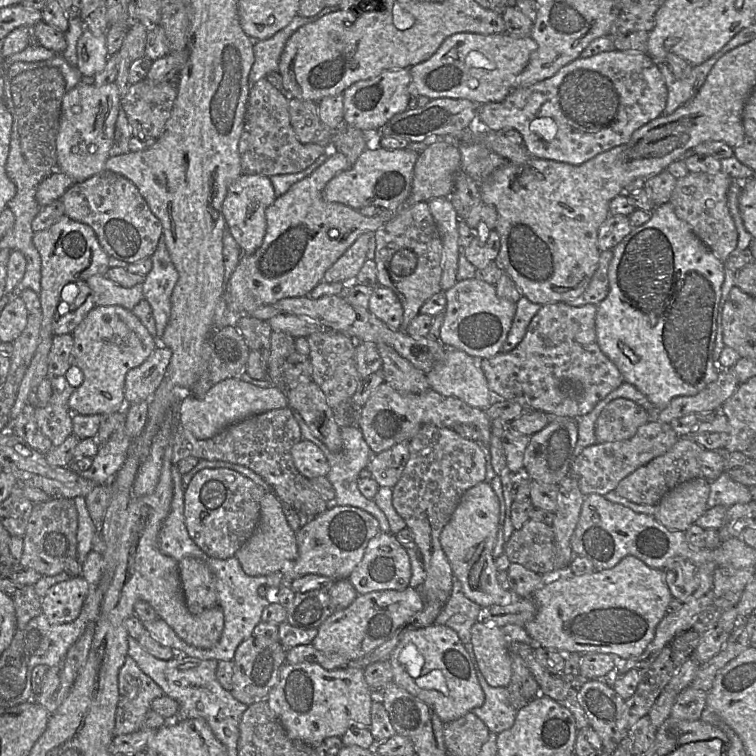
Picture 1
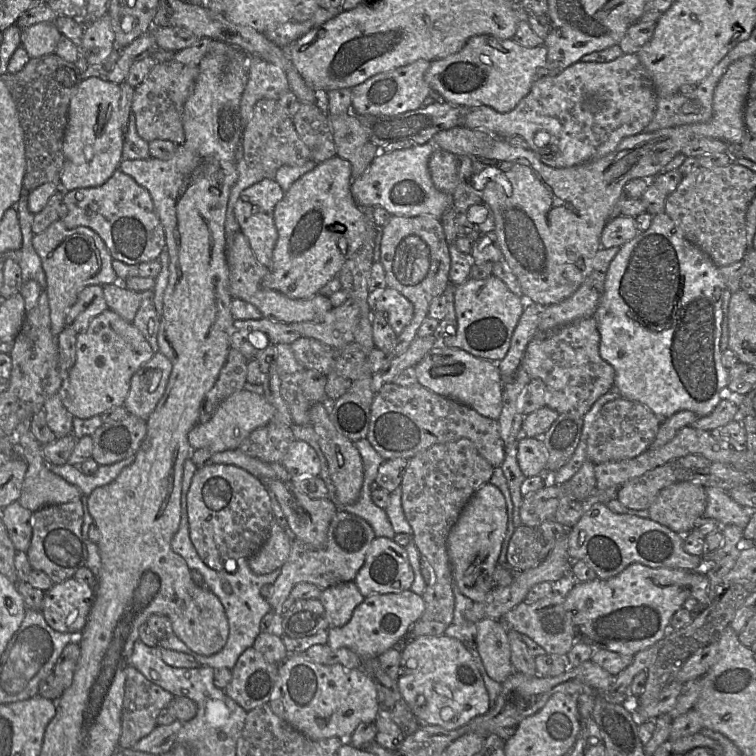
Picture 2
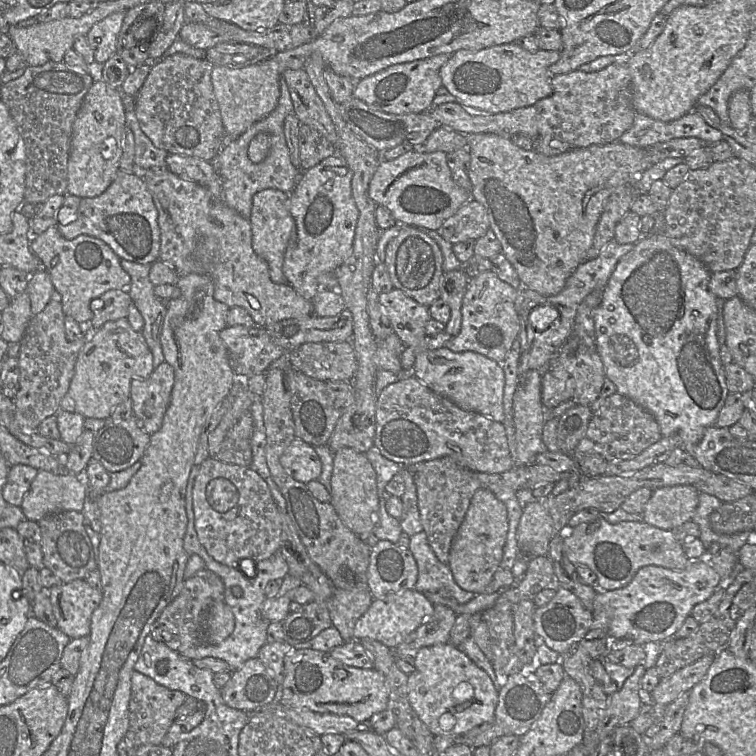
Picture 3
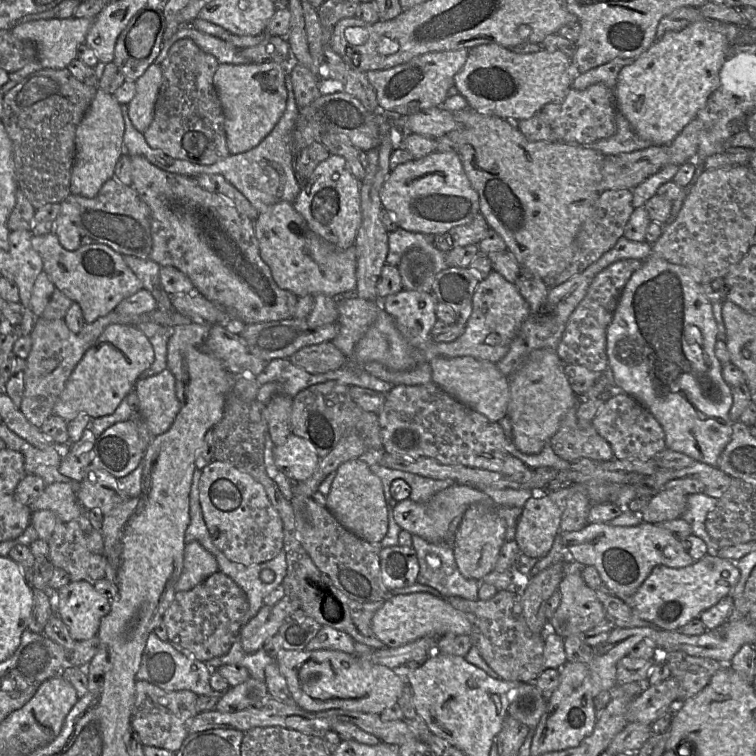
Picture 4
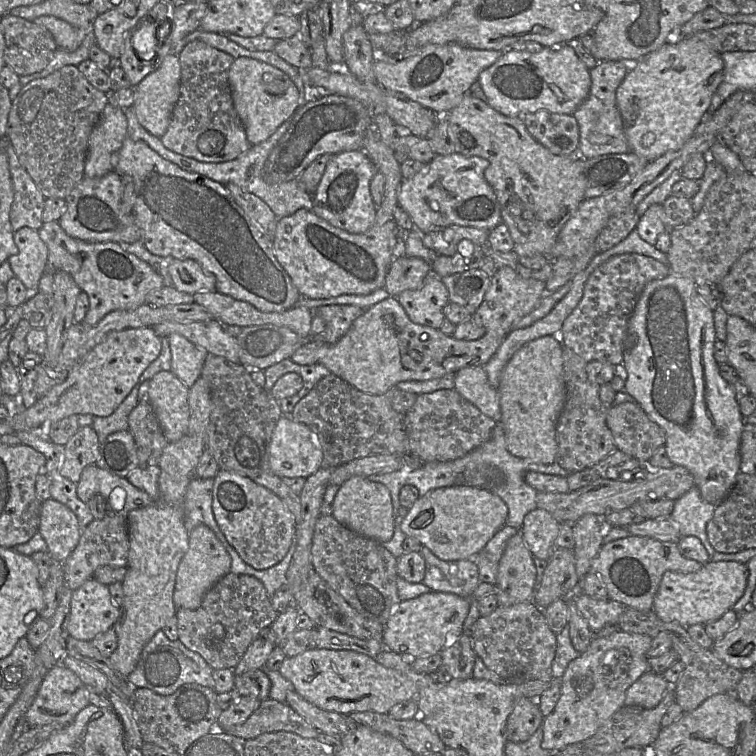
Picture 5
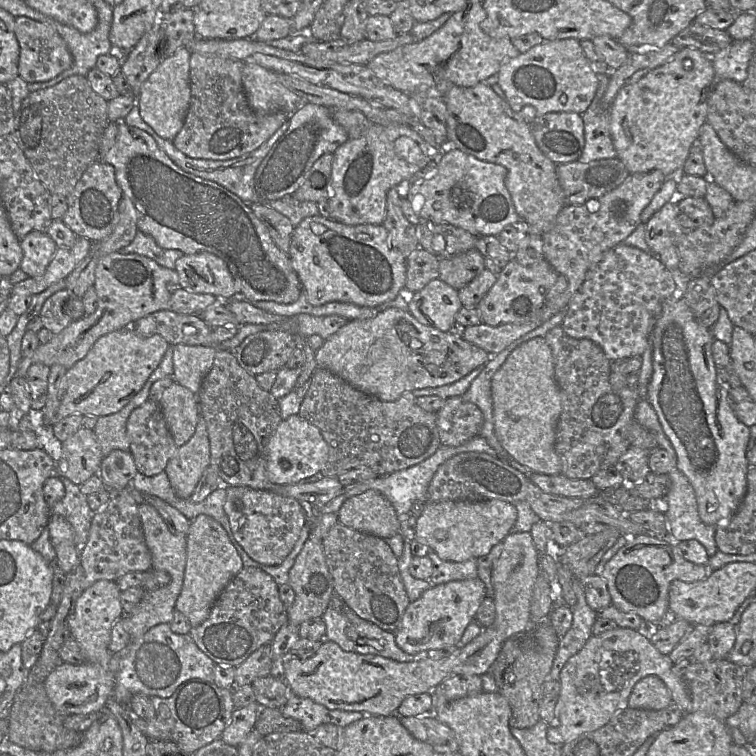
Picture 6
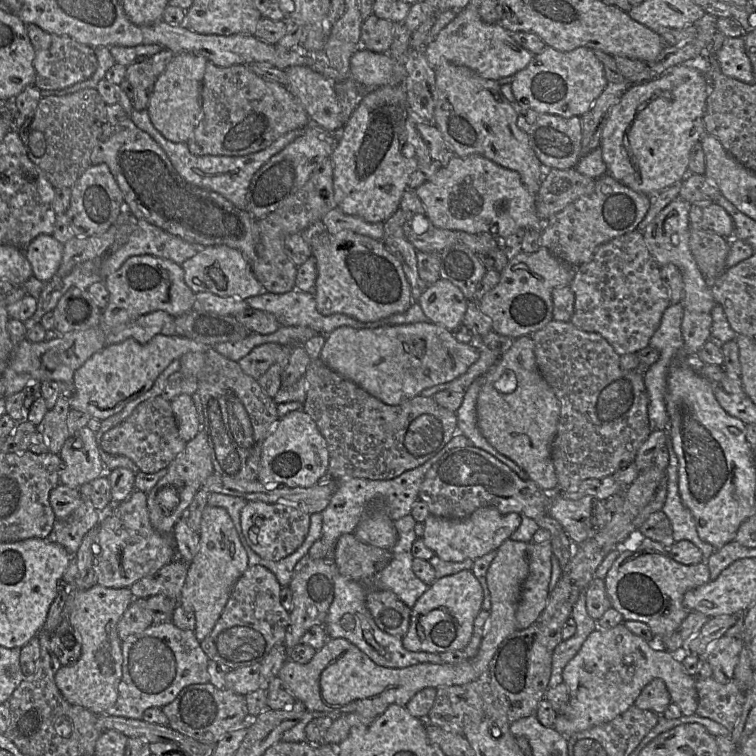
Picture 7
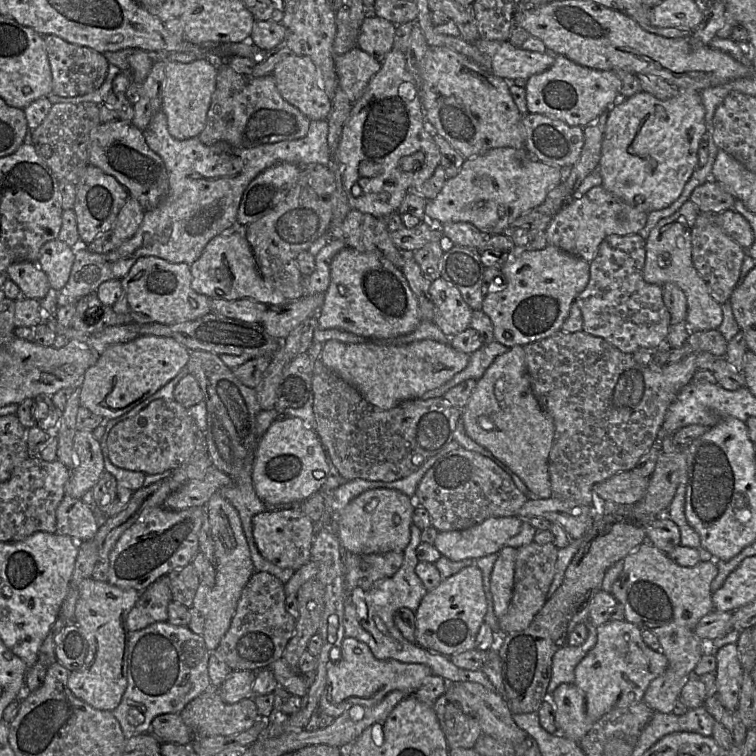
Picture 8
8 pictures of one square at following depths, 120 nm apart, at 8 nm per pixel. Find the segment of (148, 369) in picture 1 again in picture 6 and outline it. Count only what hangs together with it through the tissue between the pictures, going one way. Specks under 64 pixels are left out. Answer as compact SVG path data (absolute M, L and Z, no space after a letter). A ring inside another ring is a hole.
M174 382L163 391L158 404L176 446L188 442L195 433L199 420L196 394Z

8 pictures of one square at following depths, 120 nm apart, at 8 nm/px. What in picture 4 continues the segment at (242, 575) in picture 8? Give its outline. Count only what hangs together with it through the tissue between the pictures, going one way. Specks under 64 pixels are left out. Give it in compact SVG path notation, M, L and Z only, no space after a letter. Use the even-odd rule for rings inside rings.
M198 541L185 545L183 570L175 585L176 592L188 591L219 571L215 556Z

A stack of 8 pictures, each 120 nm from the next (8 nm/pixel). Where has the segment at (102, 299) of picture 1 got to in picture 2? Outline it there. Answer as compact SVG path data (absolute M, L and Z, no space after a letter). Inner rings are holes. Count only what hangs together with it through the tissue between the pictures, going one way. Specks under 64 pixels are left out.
M119 281L115 284L102 285L102 289L108 308L123 320L132 324L142 300L153 298L151 290L143 292L131 291Z

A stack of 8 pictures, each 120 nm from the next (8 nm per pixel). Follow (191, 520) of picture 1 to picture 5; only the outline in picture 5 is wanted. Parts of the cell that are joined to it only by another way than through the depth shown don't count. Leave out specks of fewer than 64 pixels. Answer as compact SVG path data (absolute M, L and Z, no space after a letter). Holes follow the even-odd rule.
M220 469L213 482L214 518L241 559L258 570L279 563L287 554L296 532L294 516L284 502L264 486L230 471Z

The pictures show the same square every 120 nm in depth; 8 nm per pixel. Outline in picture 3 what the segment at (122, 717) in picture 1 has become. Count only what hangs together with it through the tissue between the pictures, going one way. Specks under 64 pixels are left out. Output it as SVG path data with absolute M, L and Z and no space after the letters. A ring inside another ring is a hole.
M133 670L131 676L131 696L129 701L129 726L125 734L136 748L141 745L161 745L170 726L175 721L176 710L188 696L181 691L169 690L150 677Z

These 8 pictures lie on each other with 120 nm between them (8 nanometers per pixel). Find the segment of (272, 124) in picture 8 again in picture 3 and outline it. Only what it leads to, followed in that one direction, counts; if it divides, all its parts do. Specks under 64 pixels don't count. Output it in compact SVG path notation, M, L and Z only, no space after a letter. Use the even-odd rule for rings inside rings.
M181 53L151 66L142 87L134 97L134 112L141 130L156 148L204 161L211 161L221 152L226 144L226 135L211 82L212 68L213 65L206 59Z

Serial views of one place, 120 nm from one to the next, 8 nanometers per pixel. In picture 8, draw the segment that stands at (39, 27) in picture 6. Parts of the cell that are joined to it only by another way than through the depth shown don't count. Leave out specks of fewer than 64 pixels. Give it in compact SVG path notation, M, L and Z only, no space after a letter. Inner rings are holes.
M42 35L46 44L52 74L52 94L74 97L91 93L103 84L109 61L100 52L85 46L65 41L55 35Z

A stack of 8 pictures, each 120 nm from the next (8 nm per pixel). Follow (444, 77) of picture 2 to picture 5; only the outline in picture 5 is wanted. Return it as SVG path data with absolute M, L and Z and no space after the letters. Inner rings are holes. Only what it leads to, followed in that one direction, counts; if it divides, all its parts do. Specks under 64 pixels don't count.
M567 43L543 47L540 52L503 51L501 57L483 70L477 81L489 106L507 117L523 117L547 110L573 115L588 97L591 87L590 69L577 57Z

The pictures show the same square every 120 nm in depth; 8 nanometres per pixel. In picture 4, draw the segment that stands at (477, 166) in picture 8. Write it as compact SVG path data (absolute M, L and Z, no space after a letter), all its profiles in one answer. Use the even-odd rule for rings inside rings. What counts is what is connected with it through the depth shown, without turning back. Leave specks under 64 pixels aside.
M433 152L422 159L394 167L380 191L381 204L395 218L400 228L429 236L442 234L450 229L470 223L480 213L479 196L464 171L459 155Z

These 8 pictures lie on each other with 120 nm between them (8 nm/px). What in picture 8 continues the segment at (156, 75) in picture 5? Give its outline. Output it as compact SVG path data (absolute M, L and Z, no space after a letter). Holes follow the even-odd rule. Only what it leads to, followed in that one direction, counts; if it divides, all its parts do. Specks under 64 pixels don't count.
M222 58L208 59L197 59L189 63L167 62L161 111L166 115L170 135L177 140L198 137L205 127L216 88L217 66L213 61Z

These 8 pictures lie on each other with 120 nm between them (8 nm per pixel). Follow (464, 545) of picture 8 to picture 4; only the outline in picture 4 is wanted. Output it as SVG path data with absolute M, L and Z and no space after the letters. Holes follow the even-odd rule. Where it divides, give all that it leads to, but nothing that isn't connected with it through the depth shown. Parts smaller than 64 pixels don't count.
M454 484L434 494L426 503L417 503L409 498L399 501L393 511L395 521L401 529L432 543L453 545L466 510L474 503L496 506L492 498L483 491L469 485Z

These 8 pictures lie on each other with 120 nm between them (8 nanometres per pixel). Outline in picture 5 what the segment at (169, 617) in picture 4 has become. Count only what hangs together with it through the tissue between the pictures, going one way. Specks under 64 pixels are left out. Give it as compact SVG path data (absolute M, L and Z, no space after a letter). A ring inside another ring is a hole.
M230 571L206 592L197 609L177 609L178 640L200 654L214 670L234 669L251 642L262 629L273 624L277 615L260 580Z

